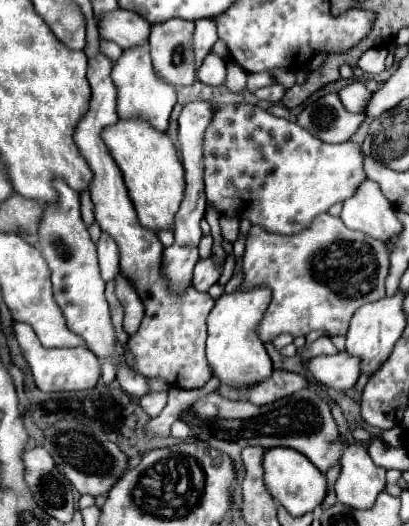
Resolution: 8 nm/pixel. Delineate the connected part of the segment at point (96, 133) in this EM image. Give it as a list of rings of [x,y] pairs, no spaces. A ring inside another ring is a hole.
[[[98,50],[94,58],[88,60],[88,82],[92,86],[92,100],[88,114],[80,120],[74,142],[78,144],[82,156],[86,158],[90,170],[94,172],[90,184],[90,198],[94,202],[94,218],[102,232],[106,232],[118,244],[120,252],[120,274],[136,288],[144,302],[144,320],[134,336],[128,340],[128,348],[136,356],[136,370],[146,378],[162,378],[170,386],[192,390],[202,388],[210,378],[210,364],[204,354],[206,342],[206,316],[210,314],[214,300],[208,292],[198,292],[192,284],[186,292],[170,292],[166,276],[162,276],[162,252],[164,246],[154,236],[154,232],[140,226],[128,190],[124,186],[120,168],[114,164],[110,150],[106,150],[102,140],[102,130],[118,122],[116,114],[116,94],[118,88],[110,78],[114,62]]]

